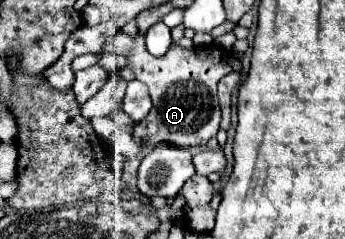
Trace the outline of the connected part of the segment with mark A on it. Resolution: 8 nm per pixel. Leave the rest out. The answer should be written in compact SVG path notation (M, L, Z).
M135 36L135 46L129 52L129 68L135 72L135 78L147 84L149 94L153 98L151 112L139 120L133 128L133 140L141 148L153 148L161 142L193 148L205 146L209 138L213 138L219 130L221 108L217 100L217 82L233 72L241 70L239 58L217 46L195 46L191 50L171 46L165 56L151 56L145 48L143 36Z

